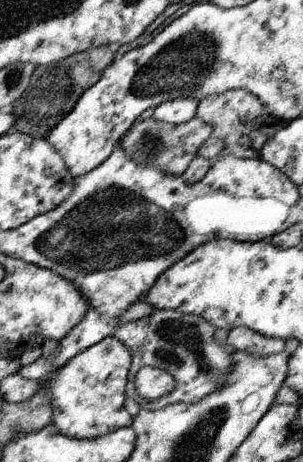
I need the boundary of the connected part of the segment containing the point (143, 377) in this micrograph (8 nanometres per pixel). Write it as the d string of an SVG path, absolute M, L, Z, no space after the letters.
M146 366L135 376L136 392L142 399L156 399L170 394L177 384L174 378L162 367Z

